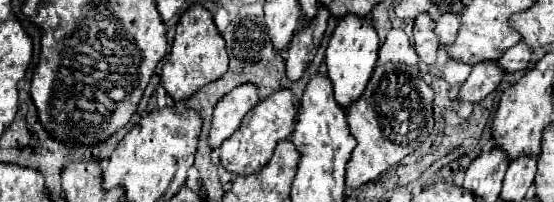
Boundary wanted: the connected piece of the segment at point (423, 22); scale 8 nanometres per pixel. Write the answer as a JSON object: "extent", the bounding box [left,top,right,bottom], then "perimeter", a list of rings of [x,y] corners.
{"extent":[413,16,439,64],"perimeter":[[[417,16],[415,18],[415,28],[413,28],[413,46],[417,56],[425,64],[435,64],[437,62],[437,50],[439,50],[439,40],[435,36],[435,22],[429,16]]]}

